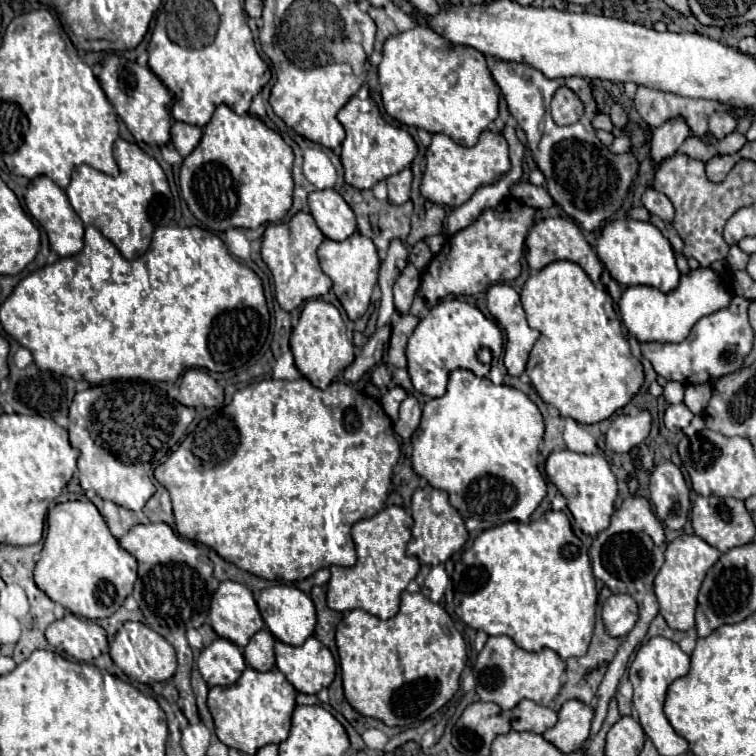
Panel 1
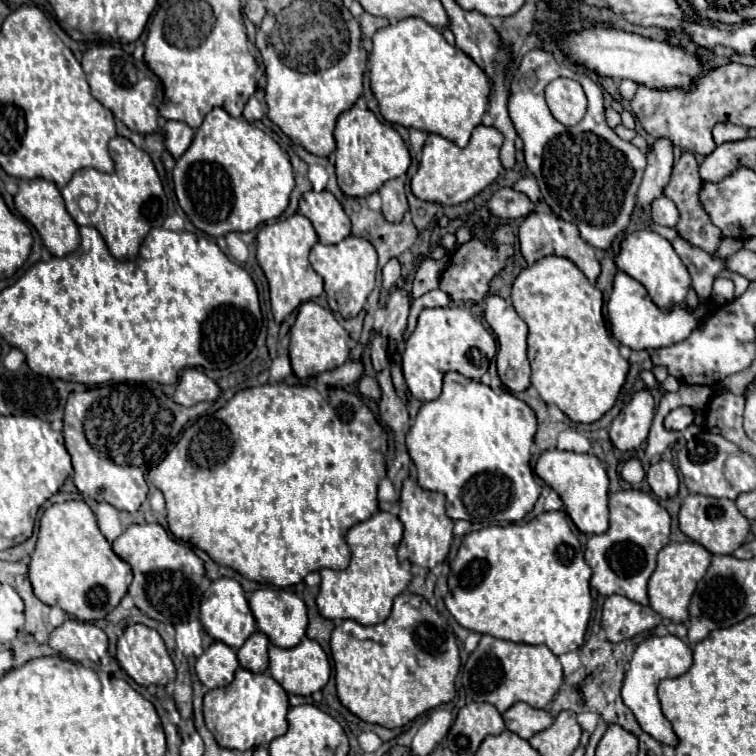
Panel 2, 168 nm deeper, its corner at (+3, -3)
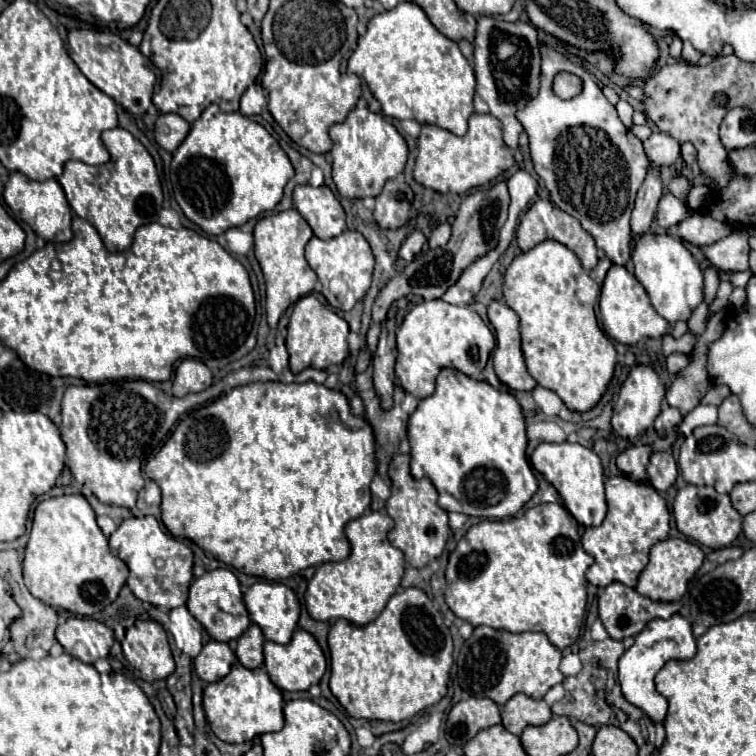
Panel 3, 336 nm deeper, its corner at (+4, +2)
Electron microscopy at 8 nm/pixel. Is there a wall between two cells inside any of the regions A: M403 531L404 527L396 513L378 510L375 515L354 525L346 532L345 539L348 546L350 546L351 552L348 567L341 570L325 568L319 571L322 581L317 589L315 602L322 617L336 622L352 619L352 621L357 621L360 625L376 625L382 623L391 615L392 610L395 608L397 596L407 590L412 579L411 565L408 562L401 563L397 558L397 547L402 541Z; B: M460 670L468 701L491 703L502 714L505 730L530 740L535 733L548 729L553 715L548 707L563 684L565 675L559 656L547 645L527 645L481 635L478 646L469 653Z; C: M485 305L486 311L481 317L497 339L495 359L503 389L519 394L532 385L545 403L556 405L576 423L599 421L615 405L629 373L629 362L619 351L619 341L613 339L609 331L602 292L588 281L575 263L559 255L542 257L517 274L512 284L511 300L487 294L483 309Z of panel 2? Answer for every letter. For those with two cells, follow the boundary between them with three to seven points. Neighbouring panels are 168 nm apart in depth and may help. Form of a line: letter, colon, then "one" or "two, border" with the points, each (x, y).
A: one
B: two, border (547, 709), (536, 708), (527, 702), (518, 701), (512, 704), (503, 714)
C: two, border (511, 300), (513, 309), (527, 327), (526, 356), (530, 365), (531, 384)

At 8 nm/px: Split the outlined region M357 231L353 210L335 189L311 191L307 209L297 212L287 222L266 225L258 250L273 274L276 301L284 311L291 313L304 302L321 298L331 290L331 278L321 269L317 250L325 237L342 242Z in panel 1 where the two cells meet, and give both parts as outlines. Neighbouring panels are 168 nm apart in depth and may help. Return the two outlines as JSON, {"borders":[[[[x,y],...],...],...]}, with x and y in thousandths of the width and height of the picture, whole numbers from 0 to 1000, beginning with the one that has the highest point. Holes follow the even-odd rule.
{"borders":[[[[443,250],[411,253],[406,278],[422,304],[437,317],[452,320],[474,306],[467,278]]],[[[406,276],[393,280],[380,294],[373,291],[352,298],[341,331],[361,362],[365,398],[376,411],[385,414],[402,399],[425,394],[438,384],[438,368],[425,356],[419,339],[419,331],[430,313]]]]}

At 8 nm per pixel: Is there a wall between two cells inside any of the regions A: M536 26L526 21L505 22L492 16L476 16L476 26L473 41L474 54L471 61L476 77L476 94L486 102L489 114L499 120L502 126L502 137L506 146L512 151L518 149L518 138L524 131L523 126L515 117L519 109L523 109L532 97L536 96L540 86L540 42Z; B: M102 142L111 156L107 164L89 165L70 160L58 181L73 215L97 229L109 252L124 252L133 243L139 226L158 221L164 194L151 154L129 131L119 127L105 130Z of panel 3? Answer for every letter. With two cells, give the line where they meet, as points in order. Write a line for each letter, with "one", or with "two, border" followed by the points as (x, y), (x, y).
A: one
B: one

